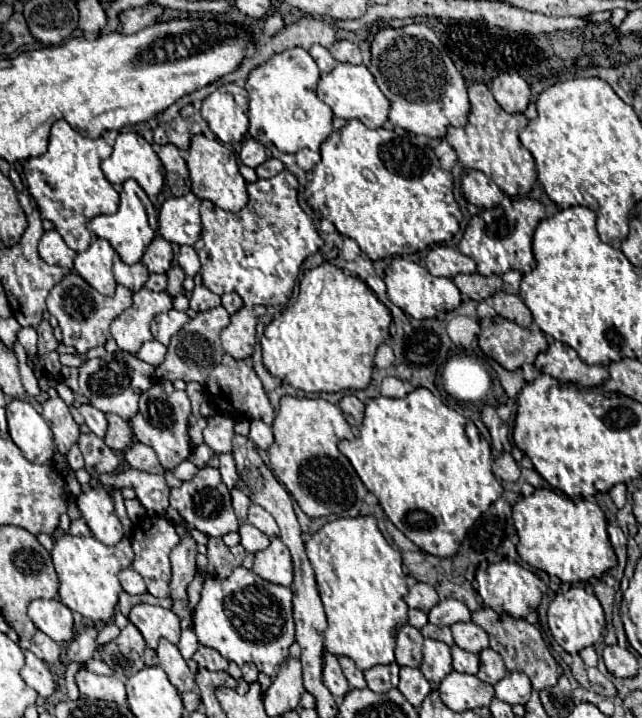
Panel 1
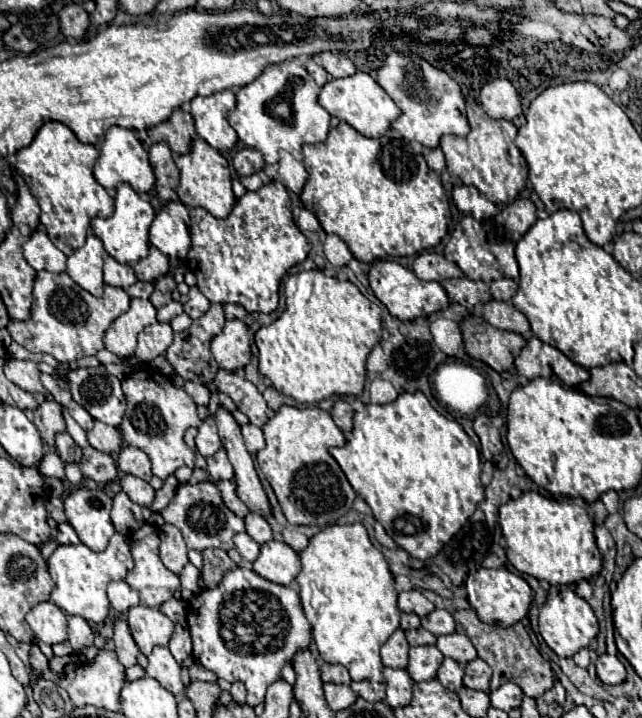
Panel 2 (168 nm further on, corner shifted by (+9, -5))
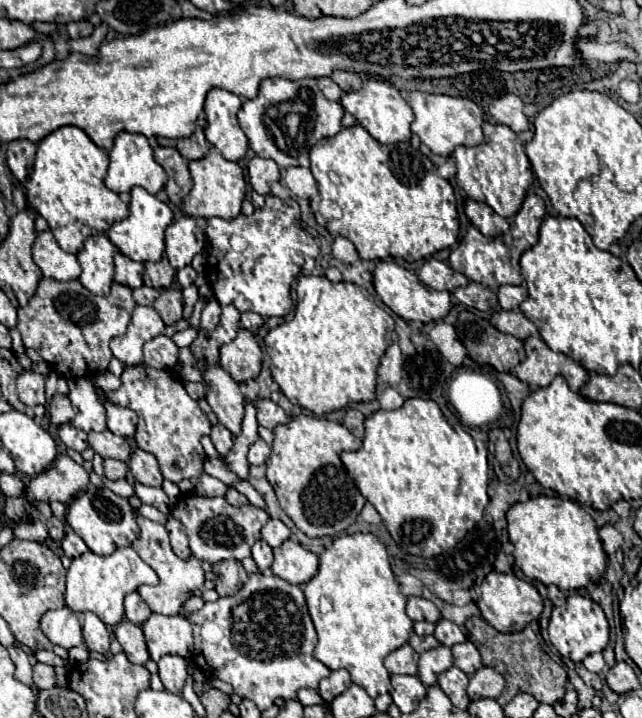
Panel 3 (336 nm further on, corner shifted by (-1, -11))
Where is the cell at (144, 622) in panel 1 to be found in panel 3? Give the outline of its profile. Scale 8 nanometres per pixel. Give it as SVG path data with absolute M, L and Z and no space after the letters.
M152 613L142 625L142 631L146 635L148 653L154 661L164 655L180 655L184 659L192 655L192 625L182 615L166 617Z

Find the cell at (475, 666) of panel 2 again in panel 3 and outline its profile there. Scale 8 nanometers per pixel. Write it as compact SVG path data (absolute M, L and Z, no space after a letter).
M482 667L480 671L476 671L470 677L470 685L468 685L468 697L472 701L478 699L496 699L504 689L504 677L492 669L492 667Z

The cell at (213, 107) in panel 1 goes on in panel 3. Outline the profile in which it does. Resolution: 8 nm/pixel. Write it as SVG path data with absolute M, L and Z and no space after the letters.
M212 89L206 97L206 139L220 149L224 159L238 161L246 155L248 139L238 125L236 113L242 107L242 99L224 89Z

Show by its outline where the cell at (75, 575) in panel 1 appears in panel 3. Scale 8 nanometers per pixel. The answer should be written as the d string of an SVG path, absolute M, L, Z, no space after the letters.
M116 547L108 557L86 551L76 557L66 573L66 607L76 613L92 611L104 625L116 627L124 619L124 597L136 591L140 585L156 585L156 571L146 565L132 547Z

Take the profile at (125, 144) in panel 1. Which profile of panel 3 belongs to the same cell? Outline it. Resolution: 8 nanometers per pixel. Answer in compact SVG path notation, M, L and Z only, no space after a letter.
M122 131L116 135L114 147L110 151L110 165L108 165L108 173L106 173L104 183L108 189L112 189L118 195L130 193L130 189L136 185L144 187L148 193L156 195L166 183L166 171L156 163L154 155L152 155L152 147L144 135Z

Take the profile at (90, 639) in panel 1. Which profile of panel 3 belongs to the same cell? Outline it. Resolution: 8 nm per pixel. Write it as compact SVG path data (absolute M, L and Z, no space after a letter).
M84 613L82 629L84 629L84 643L88 649L98 651L98 653L108 653L110 633L108 633L106 625L94 613Z

